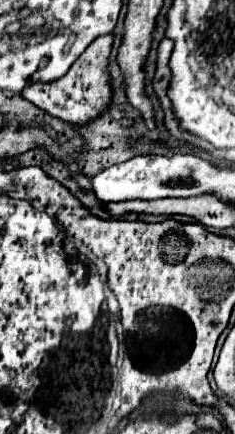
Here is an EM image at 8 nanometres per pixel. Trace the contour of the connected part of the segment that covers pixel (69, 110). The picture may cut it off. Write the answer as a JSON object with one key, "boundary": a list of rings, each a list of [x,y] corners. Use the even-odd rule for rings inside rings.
{"boundary":[[[114,33],[96,37],[96,41],[88,45],[88,49],[80,55],[80,61],[76,61],[76,65],[72,65],[72,69],[64,77],[60,77],[60,81],[28,85],[28,89],[24,89],[24,93],[20,95],[26,101],[36,103],[40,109],[44,109],[46,113],[66,123],[86,125],[88,119],[100,117],[100,113],[104,111],[104,105],[112,101],[112,85],[110,85],[110,73],[108,73],[112,43],[114,43]]]}

